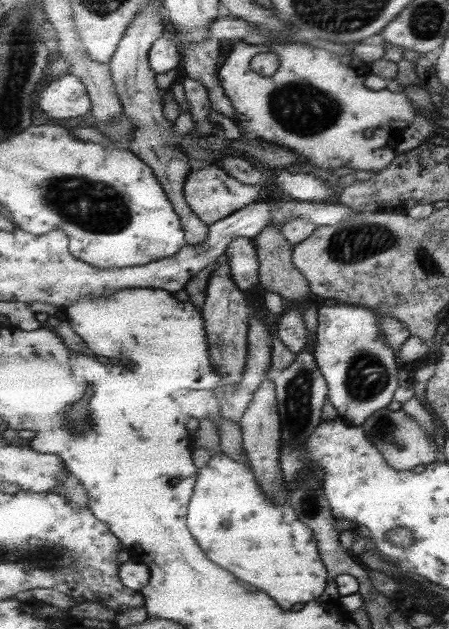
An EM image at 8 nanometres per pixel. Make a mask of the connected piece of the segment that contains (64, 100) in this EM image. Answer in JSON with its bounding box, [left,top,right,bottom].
[40,73,92,118]

